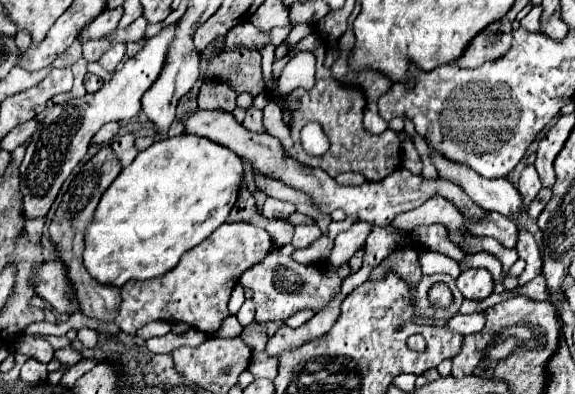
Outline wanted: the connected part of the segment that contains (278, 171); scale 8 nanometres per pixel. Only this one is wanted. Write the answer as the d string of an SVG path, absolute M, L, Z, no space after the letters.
M198 109L196 113L190 113L186 117L186 133L192 135L200 135L206 139L212 139L214 143L220 143L228 149L232 149L236 155L244 157L246 161L250 161L254 167L258 167L266 177L278 179L302 193L308 193L314 203L320 207L322 213L332 213L334 209L342 209L348 215L356 215L360 221L366 221L370 225L376 227L386 227L398 213L410 211L420 207L424 201L428 201L430 197L444 197L450 203L454 203L454 207L466 215L470 221L482 221L488 211L484 211L478 205L470 205L468 195L460 189L460 185L456 185L450 179L424 179L420 175L410 173L408 169L396 169L392 175L388 175L386 179L378 181L378 183L362 183L358 187L340 187L326 171L320 169L310 169L306 165L300 165L294 159L284 157L284 149L280 145L280 141L272 135L266 133L252 133L248 129L244 129L232 113L224 113L224 111L202 111Z

